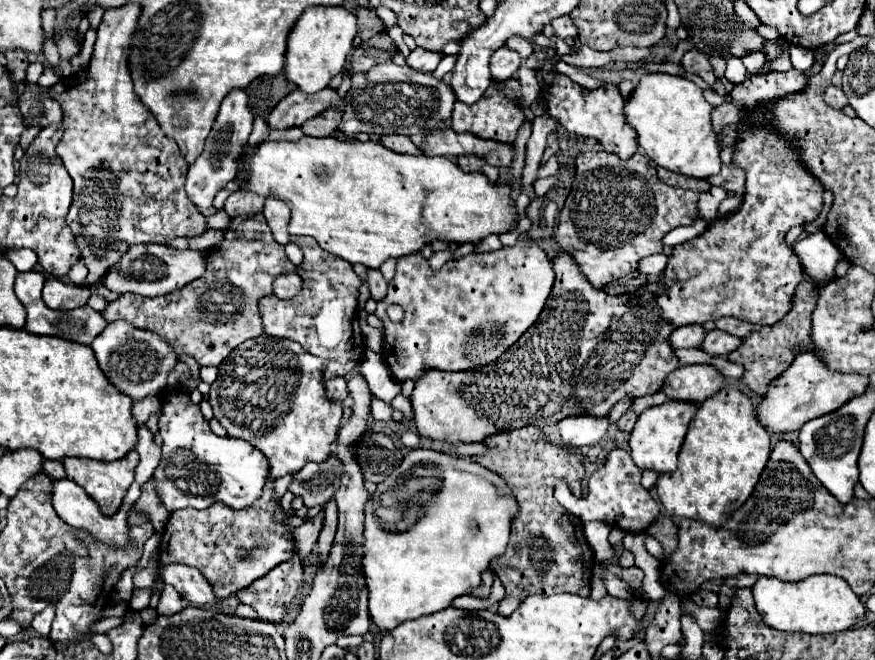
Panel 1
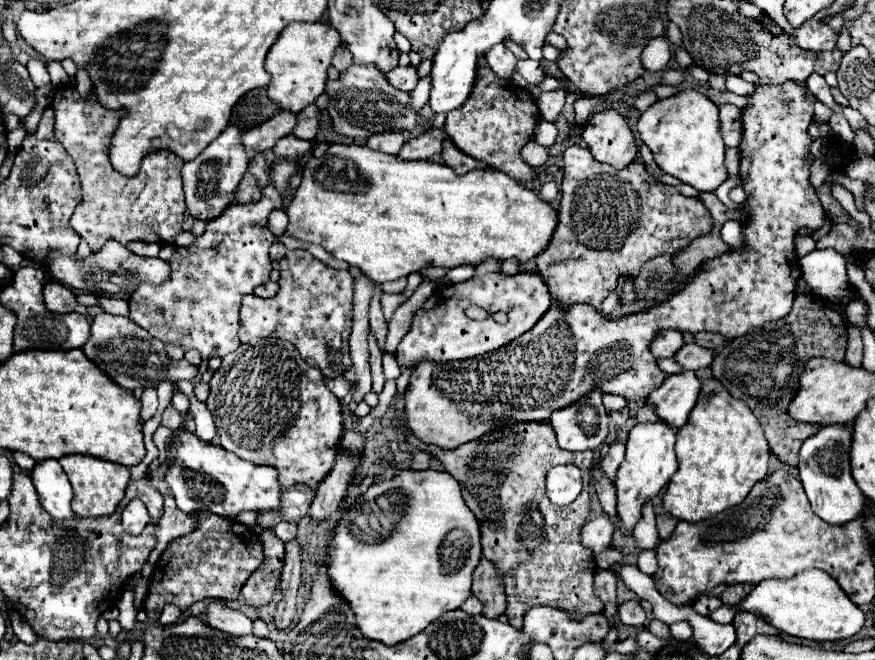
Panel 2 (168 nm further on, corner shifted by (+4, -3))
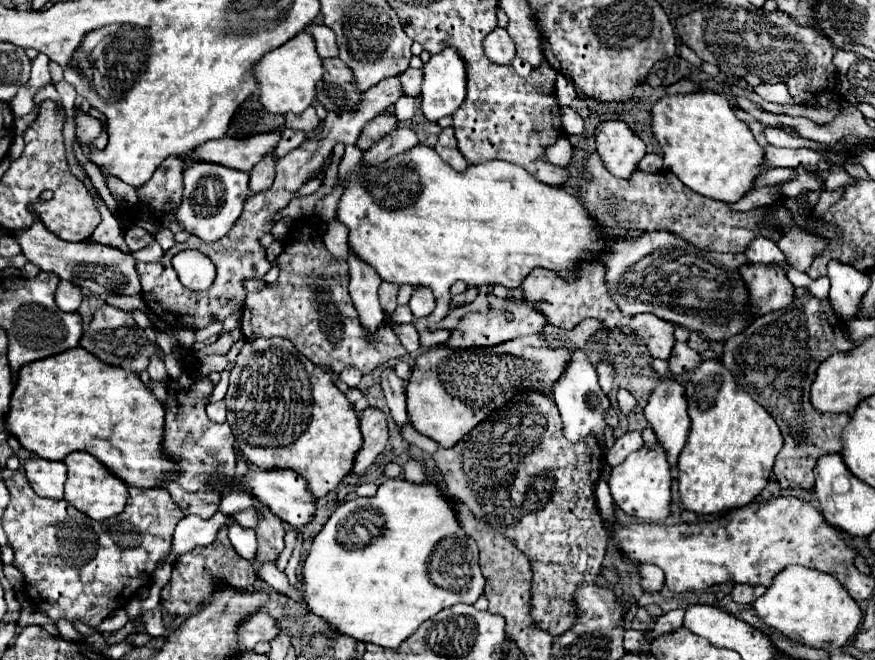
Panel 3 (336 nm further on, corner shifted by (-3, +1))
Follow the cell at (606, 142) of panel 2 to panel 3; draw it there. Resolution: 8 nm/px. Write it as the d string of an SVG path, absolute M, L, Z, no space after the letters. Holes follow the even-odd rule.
M623 120L601 122L595 130L597 154L607 170L619 178L629 176L645 156L645 142Z

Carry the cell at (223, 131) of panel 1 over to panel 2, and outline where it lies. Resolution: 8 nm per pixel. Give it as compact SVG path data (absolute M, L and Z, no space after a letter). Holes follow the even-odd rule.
M228 126L212 144L204 148L194 160L186 162L182 168L182 182L186 194L186 208L188 214L196 220L210 222L218 218L230 204L234 204L236 188L248 170L248 156L240 142L240 130L236 126Z

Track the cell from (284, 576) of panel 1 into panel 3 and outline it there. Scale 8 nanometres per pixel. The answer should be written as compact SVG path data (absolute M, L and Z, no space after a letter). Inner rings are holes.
M255 502L253 504L259 512L261 512L261 522L257 524L255 532L257 532L257 562L265 564L265 562L277 562L279 554L283 552L283 536L285 536L285 522L275 516L269 508L263 508L263 504Z

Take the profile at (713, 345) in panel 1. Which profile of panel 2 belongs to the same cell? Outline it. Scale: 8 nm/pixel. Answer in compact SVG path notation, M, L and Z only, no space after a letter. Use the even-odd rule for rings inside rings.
M684 344L684 346L676 352L674 360L676 360L684 370L696 372L696 370L708 368L708 366L712 364L714 352L708 350L708 348L700 348L698 344Z

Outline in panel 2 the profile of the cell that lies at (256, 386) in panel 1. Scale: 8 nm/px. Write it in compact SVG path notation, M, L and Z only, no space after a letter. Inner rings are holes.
M252 340L242 344L236 352L224 356L222 366L210 380L210 396L206 406L214 416L220 446L252 464L274 466L280 472L278 482L286 488L292 484L316 488L334 466L334 456L344 432L340 400L328 392L322 372L318 368L310 368L300 358L298 350L286 340Z

